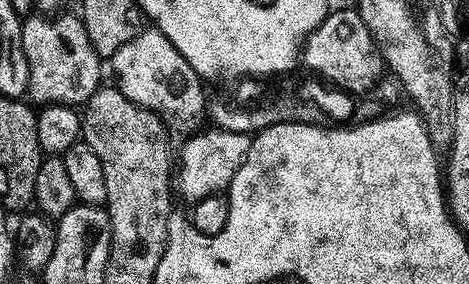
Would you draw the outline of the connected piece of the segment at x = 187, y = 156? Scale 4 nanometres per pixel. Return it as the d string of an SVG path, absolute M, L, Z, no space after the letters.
M211 127L208 133L191 137L177 153L177 189L188 203L205 199L209 195L226 194L233 179L249 155L252 134Z

